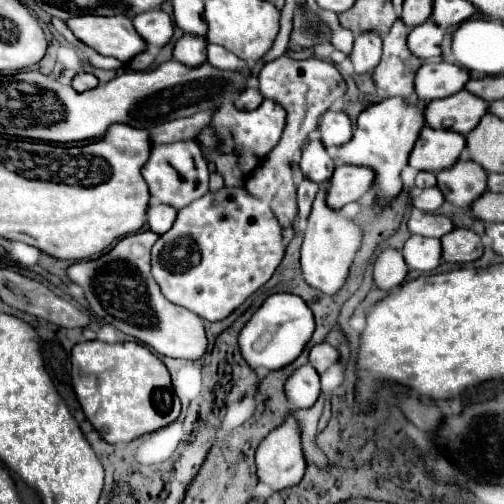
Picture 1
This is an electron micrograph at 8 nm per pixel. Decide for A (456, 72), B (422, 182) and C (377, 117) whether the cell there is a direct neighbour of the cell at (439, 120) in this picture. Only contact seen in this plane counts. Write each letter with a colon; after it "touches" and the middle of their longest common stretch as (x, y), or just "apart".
A: touches (445, 97)
B: apart
C: touches (424, 114)

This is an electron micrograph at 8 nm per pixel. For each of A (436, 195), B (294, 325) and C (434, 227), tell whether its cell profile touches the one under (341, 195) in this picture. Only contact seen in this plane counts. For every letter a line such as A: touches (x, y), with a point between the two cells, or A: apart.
A: apart
B: apart
C: apart

